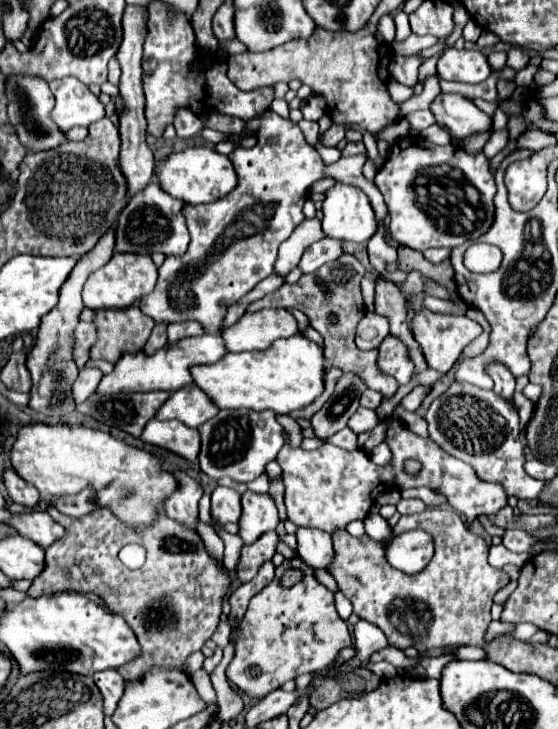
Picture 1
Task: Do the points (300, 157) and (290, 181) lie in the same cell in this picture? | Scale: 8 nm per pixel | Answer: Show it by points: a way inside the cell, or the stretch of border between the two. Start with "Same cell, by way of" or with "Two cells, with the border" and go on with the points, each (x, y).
Same cell, by way of (294, 169)

